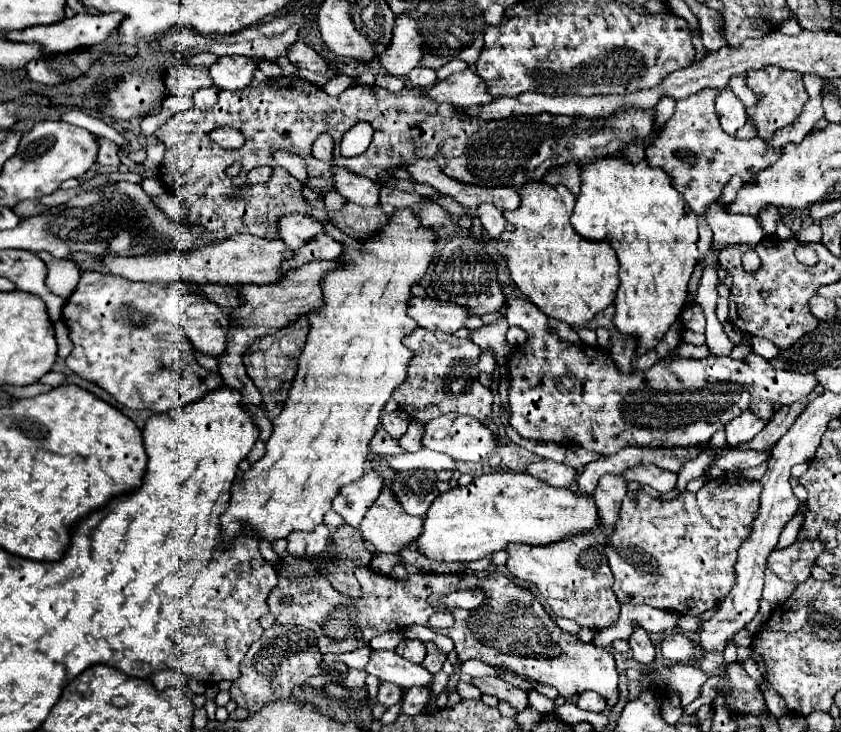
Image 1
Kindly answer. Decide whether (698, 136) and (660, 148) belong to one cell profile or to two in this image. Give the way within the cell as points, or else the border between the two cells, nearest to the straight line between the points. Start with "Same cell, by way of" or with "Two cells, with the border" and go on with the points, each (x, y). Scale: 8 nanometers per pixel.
Same cell, by way of (679, 142)

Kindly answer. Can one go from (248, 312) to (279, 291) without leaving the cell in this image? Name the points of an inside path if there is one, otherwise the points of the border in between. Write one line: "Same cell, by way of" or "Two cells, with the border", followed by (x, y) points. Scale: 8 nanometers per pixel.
Same cell, by way of (263, 311)

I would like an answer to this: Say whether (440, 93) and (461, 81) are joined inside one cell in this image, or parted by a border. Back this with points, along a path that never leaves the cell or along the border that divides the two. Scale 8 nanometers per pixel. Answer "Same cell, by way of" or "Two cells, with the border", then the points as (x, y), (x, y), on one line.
Same cell, by way of (446, 90)

